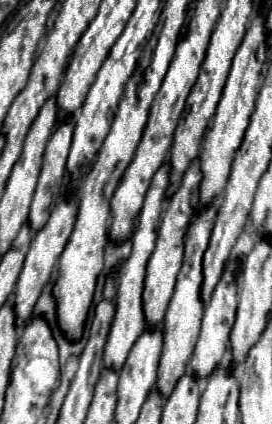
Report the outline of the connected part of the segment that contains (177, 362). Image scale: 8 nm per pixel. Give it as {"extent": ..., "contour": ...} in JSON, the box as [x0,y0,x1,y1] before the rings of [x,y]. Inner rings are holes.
{"extent":[156,206,216,400],"contour":[[[208,206],[190,224],[190,230],[188,230],[188,236],[186,236],[184,262],[182,262],[182,268],[178,272],[176,288],[174,288],[174,294],[170,298],[164,322],[162,322],[164,346],[162,346],[162,356],[160,356],[160,364],[158,364],[156,390],[164,400],[172,394],[176,382],[186,374],[188,360],[192,356],[192,348],[196,346],[196,336],[200,334],[200,320],[202,320],[202,314],[204,314],[204,304],[200,300],[200,284],[202,284],[202,278],[204,278],[202,276],[202,256],[204,256],[204,250],[208,248],[214,216],[216,216],[216,208]]]}

